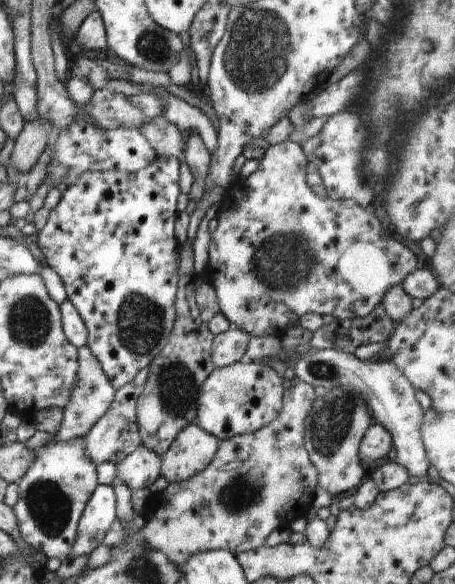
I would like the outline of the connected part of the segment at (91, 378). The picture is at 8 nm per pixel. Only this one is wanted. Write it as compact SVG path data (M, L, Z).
M86 345L78 348L78 381L72 391L68 405L63 408L64 416L59 431L53 434L56 440L49 442L48 445L53 442L66 442L75 437L80 438L87 435L93 424L105 415L105 411L115 397L115 392L116 389L110 382L110 378L102 370L100 360L95 359L95 354L90 348Z

